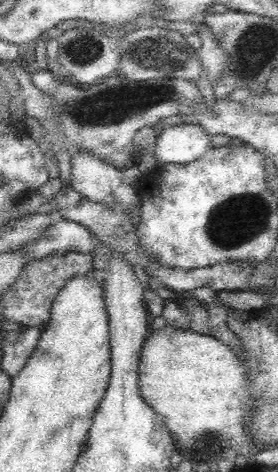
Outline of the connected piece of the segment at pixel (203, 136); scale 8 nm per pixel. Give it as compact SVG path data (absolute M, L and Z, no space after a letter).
M199 125L165 127L157 136L154 155L160 164L187 164L203 157L211 147L211 136Z

